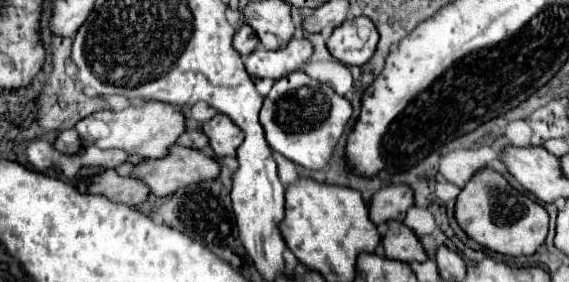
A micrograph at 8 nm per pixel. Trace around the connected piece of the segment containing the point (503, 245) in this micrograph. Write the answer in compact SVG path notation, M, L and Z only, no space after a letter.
M482 169L472 175L458 195L454 215L468 237L472 237L482 247L510 257L534 255L548 235L546 209L514 189L500 173L492 169Z

